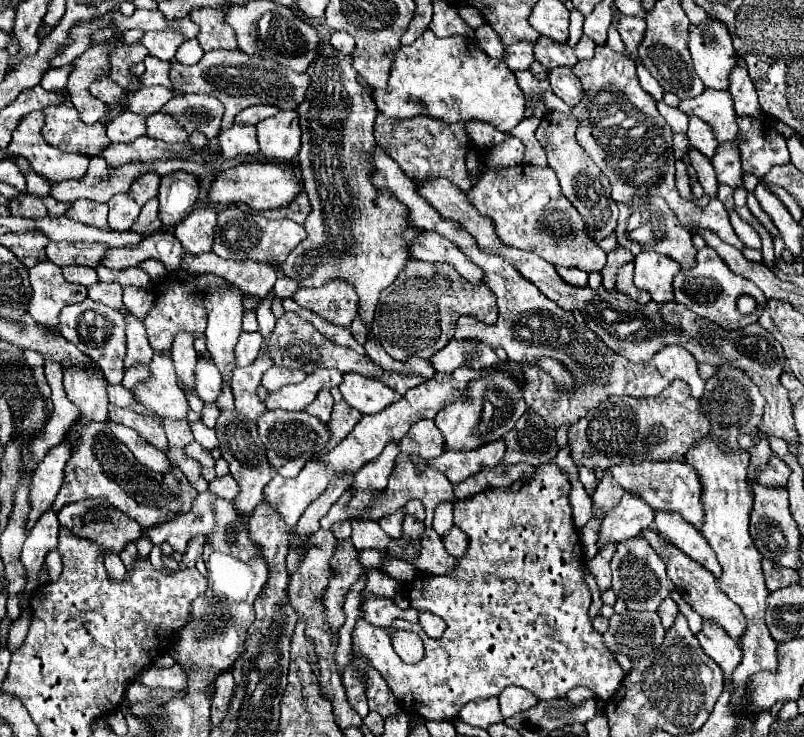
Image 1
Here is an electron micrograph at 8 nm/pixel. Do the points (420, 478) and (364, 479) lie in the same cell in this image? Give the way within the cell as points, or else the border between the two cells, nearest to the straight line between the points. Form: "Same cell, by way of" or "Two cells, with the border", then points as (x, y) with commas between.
Two cells, with the border (354, 495), (362, 491), (385, 491), (388, 486), (390, 475), (394, 470), (396, 459), (399, 457), (399, 454), (401, 452)

